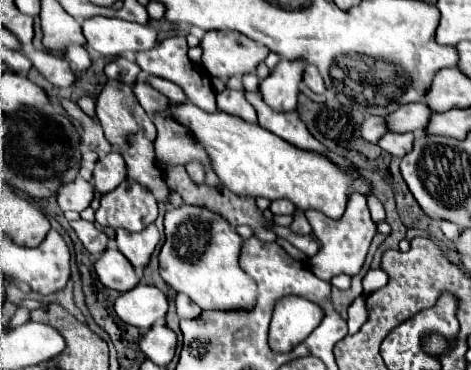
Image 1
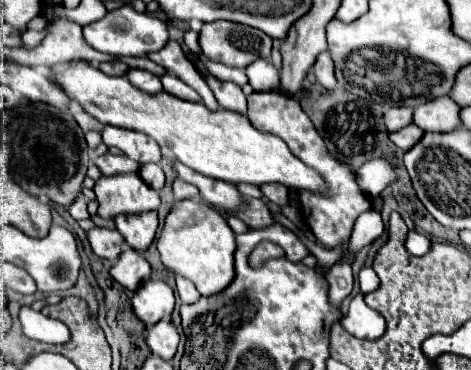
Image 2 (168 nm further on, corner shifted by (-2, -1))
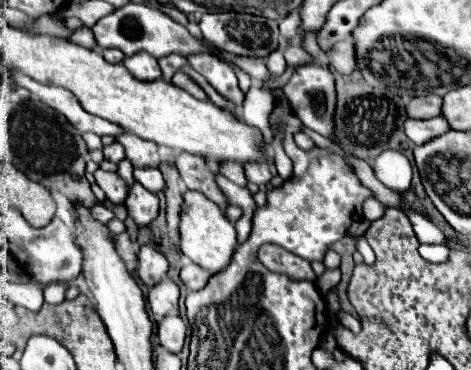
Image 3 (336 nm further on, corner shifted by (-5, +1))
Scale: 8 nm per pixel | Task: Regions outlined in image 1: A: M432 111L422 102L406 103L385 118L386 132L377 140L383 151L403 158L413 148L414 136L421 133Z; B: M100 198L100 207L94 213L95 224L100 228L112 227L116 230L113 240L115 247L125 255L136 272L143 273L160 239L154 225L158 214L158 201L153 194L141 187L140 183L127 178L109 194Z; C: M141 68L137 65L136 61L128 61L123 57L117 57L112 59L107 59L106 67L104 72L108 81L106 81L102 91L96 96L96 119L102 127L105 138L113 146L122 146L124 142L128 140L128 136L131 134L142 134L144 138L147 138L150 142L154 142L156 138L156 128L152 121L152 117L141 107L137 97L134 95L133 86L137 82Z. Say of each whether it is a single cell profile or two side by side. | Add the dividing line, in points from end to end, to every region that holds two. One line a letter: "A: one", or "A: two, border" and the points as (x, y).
A: two, border (387, 130), (395, 132), (413, 131), (416, 133)
B: two, border (153, 224), (151, 223), (139, 232), (131, 232), (120, 228), (116, 230)
C: two, border (108, 80), (120, 80), (132, 86)

